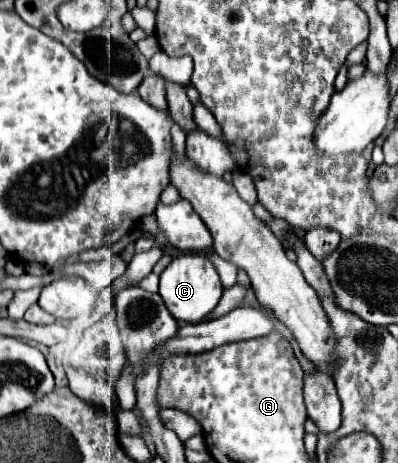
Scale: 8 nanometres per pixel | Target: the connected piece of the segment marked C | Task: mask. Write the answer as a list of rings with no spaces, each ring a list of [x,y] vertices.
[[[183,254],[171,260],[171,264],[163,270],[159,282],[159,294],[167,306],[167,310],[183,322],[201,322],[213,308],[219,304],[223,294],[221,278],[207,254]]]

